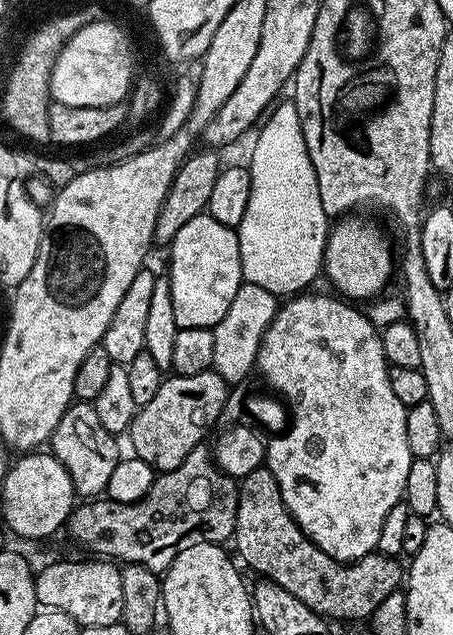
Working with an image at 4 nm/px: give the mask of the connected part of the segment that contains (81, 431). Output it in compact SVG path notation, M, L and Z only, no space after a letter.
M74 402L60 418L56 430L50 435L48 448L52 455L68 470L75 493L82 498L98 498L108 486L108 477L116 470L120 459L115 433L104 430L93 403Z

